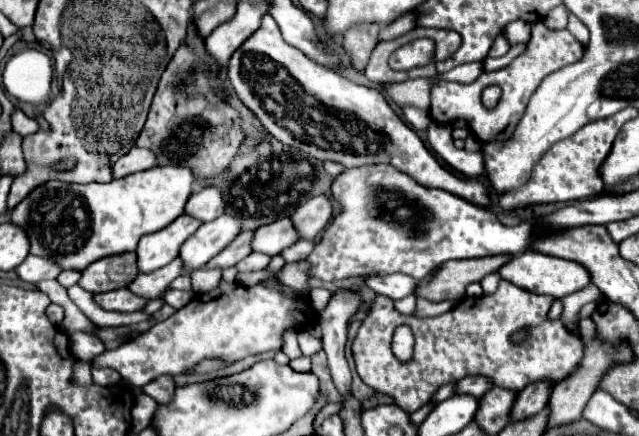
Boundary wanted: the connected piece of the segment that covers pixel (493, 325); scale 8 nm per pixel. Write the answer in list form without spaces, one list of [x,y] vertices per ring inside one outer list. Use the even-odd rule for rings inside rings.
[[[500,280],[492,296],[462,298],[446,314],[416,318],[400,314],[394,308],[394,300],[378,294],[352,346],[358,376],[376,392],[390,396],[408,414],[424,406],[440,386],[466,376],[486,376],[494,386],[512,392],[520,392],[540,380],[558,384],[580,368],[584,342],[580,336],[568,332],[560,320],[548,320],[546,314],[552,300],[551,296],[528,294],[528,290]],[[402,324],[410,326],[414,334],[414,354],[408,362],[398,360],[392,352],[394,330]],[[520,328],[530,330],[528,340],[512,344],[510,334]]]

